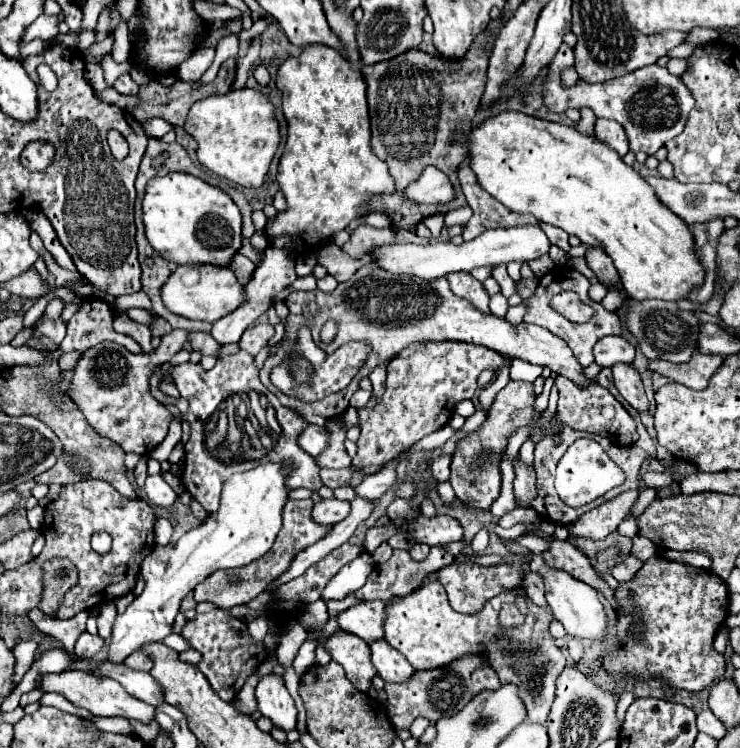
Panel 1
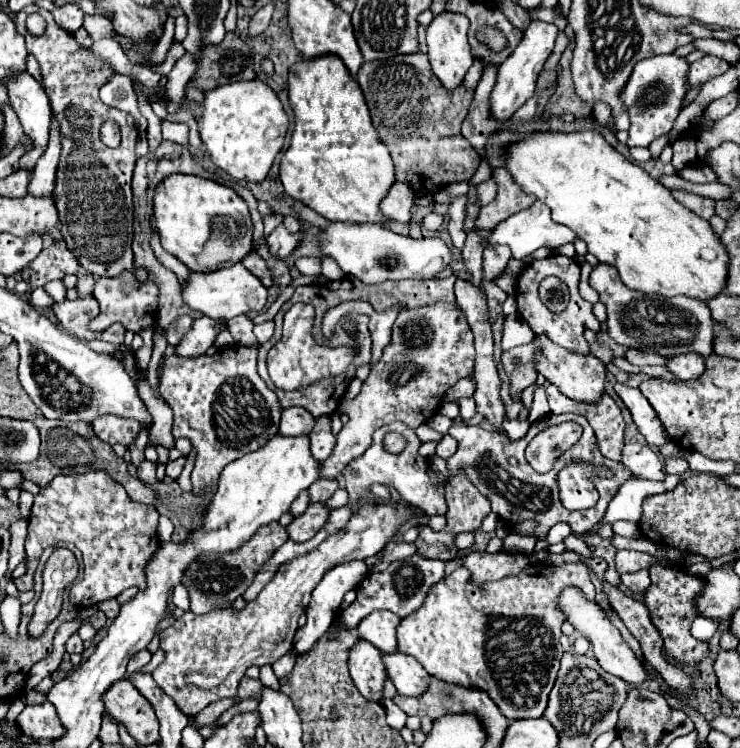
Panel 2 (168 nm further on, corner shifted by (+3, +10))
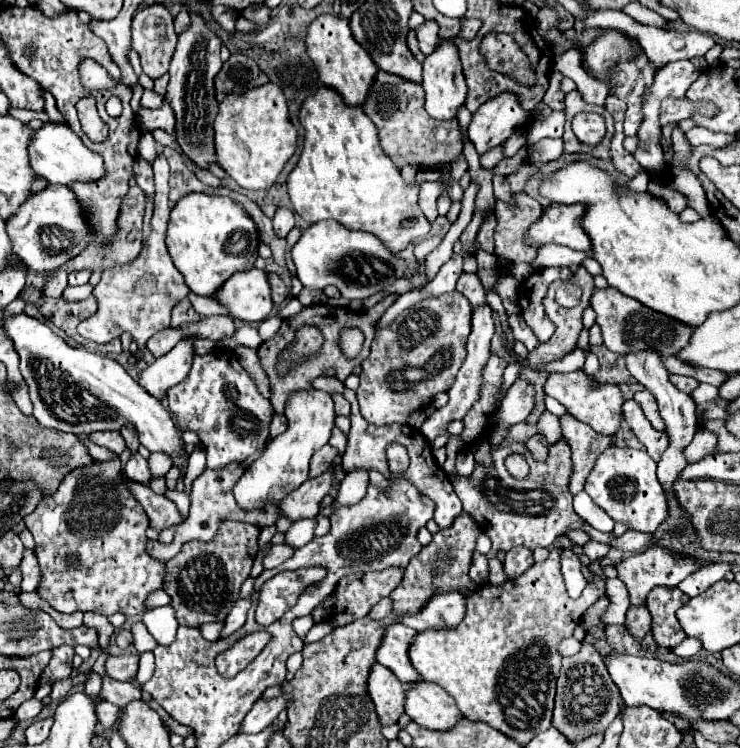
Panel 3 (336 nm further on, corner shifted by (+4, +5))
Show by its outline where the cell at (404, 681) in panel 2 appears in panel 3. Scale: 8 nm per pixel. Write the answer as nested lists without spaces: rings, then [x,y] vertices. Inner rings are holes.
[[[426,680],[408,686],[406,714],[426,730],[450,730],[462,718],[454,698]]]

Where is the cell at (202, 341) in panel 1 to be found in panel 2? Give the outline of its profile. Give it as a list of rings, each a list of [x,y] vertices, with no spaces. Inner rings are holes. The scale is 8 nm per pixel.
[[[183,315],[183,317],[175,319],[167,327],[167,341],[169,341],[169,345],[179,345],[179,341],[189,333],[191,327],[193,327],[193,319],[189,315]]]

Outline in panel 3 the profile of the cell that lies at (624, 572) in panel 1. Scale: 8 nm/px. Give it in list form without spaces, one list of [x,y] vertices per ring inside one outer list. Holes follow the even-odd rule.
[[[640,606],[640,608],[630,608],[628,614],[626,614],[626,628],[628,632],[632,634],[632,638],[636,642],[642,642],[644,636],[648,634],[650,630],[650,624],[652,624],[652,618],[650,618],[650,612],[646,606]]]

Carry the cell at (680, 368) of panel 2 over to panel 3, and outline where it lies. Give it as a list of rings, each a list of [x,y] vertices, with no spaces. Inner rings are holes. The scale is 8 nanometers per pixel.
[[[670,374],[670,382],[672,382],[678,390],[682,390],[682,392],[686,392],[686,394],[690,394],[690,392],[698,386],[698,380],[694,380],[694,378],[690,378],[690,376],[680,376],[680,374]]]

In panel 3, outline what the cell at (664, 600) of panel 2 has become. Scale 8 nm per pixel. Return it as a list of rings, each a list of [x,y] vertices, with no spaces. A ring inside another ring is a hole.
[[[654,588],[648,594],[646,608],[652,614],[652,638],[658,646],[672,650],[686,638],[676,618],[676,610],[686,600],[688,596],[678,588]]]

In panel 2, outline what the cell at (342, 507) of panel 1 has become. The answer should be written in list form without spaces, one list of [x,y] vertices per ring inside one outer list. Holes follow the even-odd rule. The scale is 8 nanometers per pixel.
[[[309,503],[307,511],[299,517],[293,519],[291,525],[287,525],[287,533],[293,541],[307,541],[311,539],[311,535],[315,535],[325,523],[327,523],[327,517],[329,517],[331,509],[327,507],[327,503]]]

